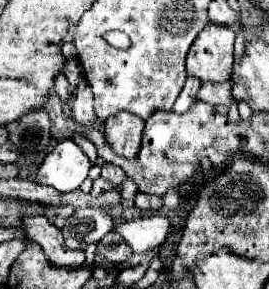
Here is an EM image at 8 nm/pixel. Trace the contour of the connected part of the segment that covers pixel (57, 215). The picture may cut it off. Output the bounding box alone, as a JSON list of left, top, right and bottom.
[41,206,75,228]

